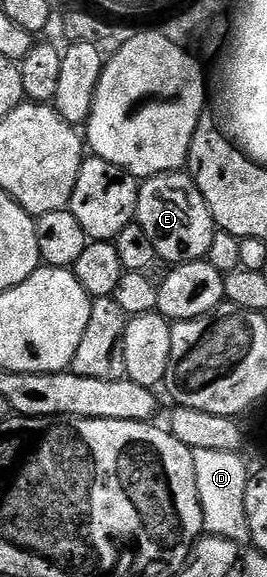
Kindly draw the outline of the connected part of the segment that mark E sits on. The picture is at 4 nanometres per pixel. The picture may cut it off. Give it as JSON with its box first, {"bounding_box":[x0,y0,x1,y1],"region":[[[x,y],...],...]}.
{"bounding_box":[135,171,215,266],"region":[[[188,171],[164,172],[148,177],[137,189],[137,215],[135,223],[143,226],[147,238],[157,251],[158,261],[176,266],[204,260],[211,250],[211,238],[215,231],[213,215]]]}

